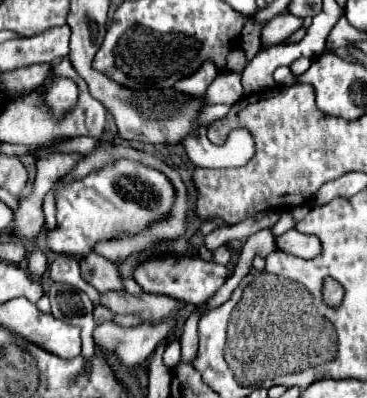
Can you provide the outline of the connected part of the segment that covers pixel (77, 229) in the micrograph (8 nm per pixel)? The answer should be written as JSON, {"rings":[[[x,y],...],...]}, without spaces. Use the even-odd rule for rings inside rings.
{"rings":[[[129,160],[105,166],[101,172],[91,172],[87,178],[81,178],[81,182],[57,182],[55,190],[57,190],[57,226],[53,230],[47,230],[45,242],[53,252],[71,256],[85,256],[93,250],[95,242],[115,238],[121,232],[139,232],[147,224],[163,218],[173,204],[171,182],[161,172]]]}

